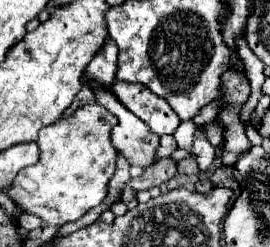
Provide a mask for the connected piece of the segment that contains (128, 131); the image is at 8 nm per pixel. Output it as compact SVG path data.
M103 92L103 96L99 96L99 106L117 116L117 126L111 130L111 144L131 166L151 166L157 160L155 150L159 146L159 136L155 136L135 114L123 108L113 92Z

